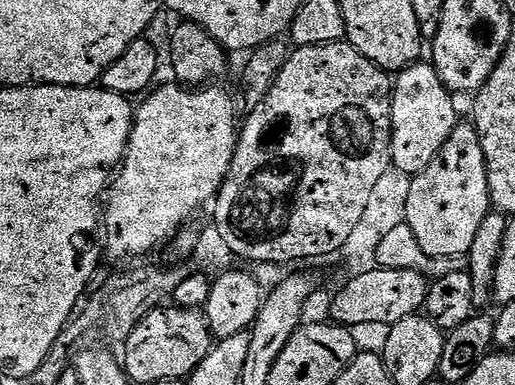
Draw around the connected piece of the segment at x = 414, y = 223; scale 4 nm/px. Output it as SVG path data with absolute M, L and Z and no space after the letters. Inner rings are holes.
M472 124L455 127L435 160L423 172L412 175L412 180L405 224L415 234L419 247L429 258L468 255L484 218L491 211L487 164L477 127Z

